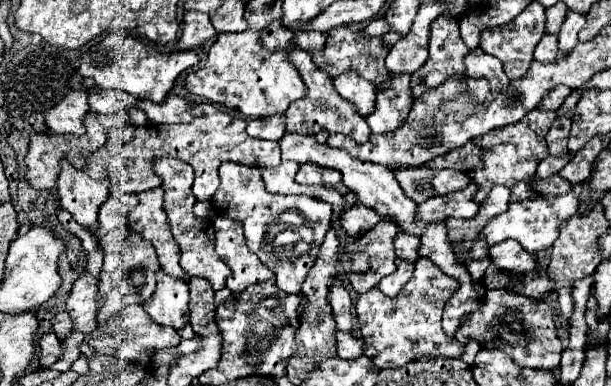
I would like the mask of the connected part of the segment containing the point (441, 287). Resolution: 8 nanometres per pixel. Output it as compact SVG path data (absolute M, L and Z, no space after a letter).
M418 259L412 279L404 285L398 297L386 297L378 287L372 287L356 299L356 317L360 323L364 347L362 355L370 357L378 369L396 369L418 357L454 357L458 359L464 345L444 333L442 311L446 301L458 289L458 281L444 275L432 261Z

